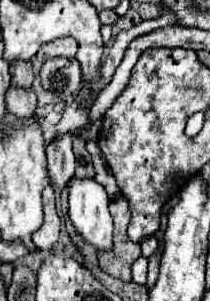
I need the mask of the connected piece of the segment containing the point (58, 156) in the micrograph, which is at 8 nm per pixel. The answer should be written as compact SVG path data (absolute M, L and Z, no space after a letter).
M62 133L56 139L52 139L46 147L48 155L48 175L50 183L58 185L60 189L72 179L76 169L76 157L72 151L72 133Z

